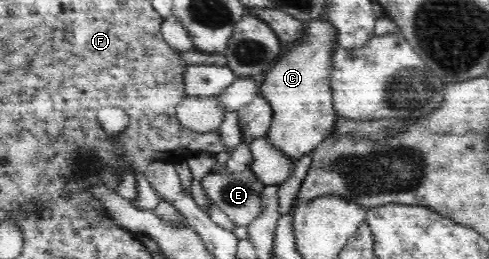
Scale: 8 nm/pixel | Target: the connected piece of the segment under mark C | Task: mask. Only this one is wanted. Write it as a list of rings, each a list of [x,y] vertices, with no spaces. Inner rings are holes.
[[[325,17],[315,18],[304,22],[305,33],[298,42],[289,44],[289,49],[283,53],[271,69],[266,73],[265,80],[260,86],[260,95],[271,104],[273,108],[273,122],[267,133],[268,141],[274,149],[283,153],[295,163],[303,156],[314,151],[327,137],[330,137],[337,123],[337,114],[333,106],[331,93],[331,55],[335,51],[337,30]]]

